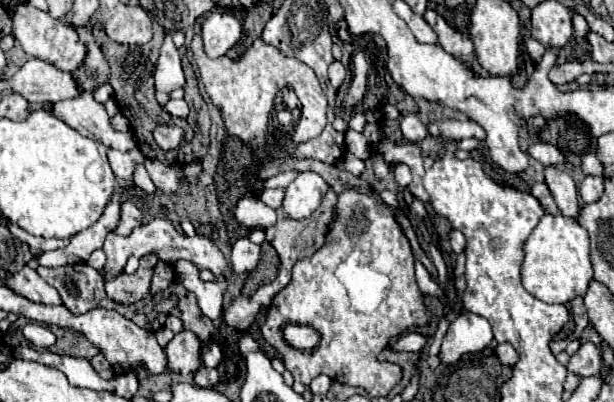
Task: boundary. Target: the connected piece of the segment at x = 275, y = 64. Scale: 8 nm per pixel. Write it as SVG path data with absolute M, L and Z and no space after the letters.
M199 35L191 39L191 51L201 73L201 83L205 85L205 91L211 97L213 105L217 105L221 111L227 135L239 137L243 143L251 147L265 145L271 139L271 133L267 133L267 127L271 123L273 99L281 87L293 87L293 91L301 99L301 119L293 127L293 133L289 135L289 139L295 143L309 141L311 137L317 137L323 131L327 123L327 117L325 117L327 97L313 69L305 65L303 61L283 55L277 47L265 43L261 37L255 39L253 45L237 59L229 59L225 55L217 59L207 57Z

